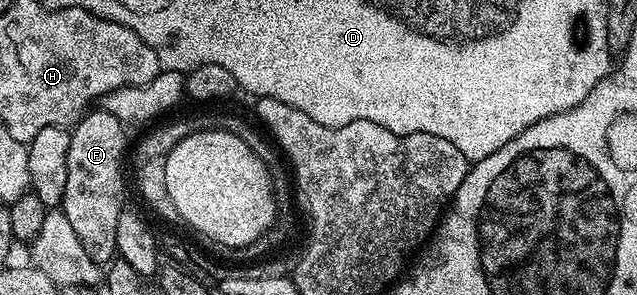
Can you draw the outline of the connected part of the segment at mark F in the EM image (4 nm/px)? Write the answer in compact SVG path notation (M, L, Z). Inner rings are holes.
M101 108L92 109L75 123L69 140L69 172L65 179L65 196L62 211L73 224L73 232L77 232L77 240L81 240L81 248L89 255L89 260L107 264L116 257L115 241L117 240L117 216L125 208L123 202L123 153L127 150L127 134L125 123L117 120L109 112Z

